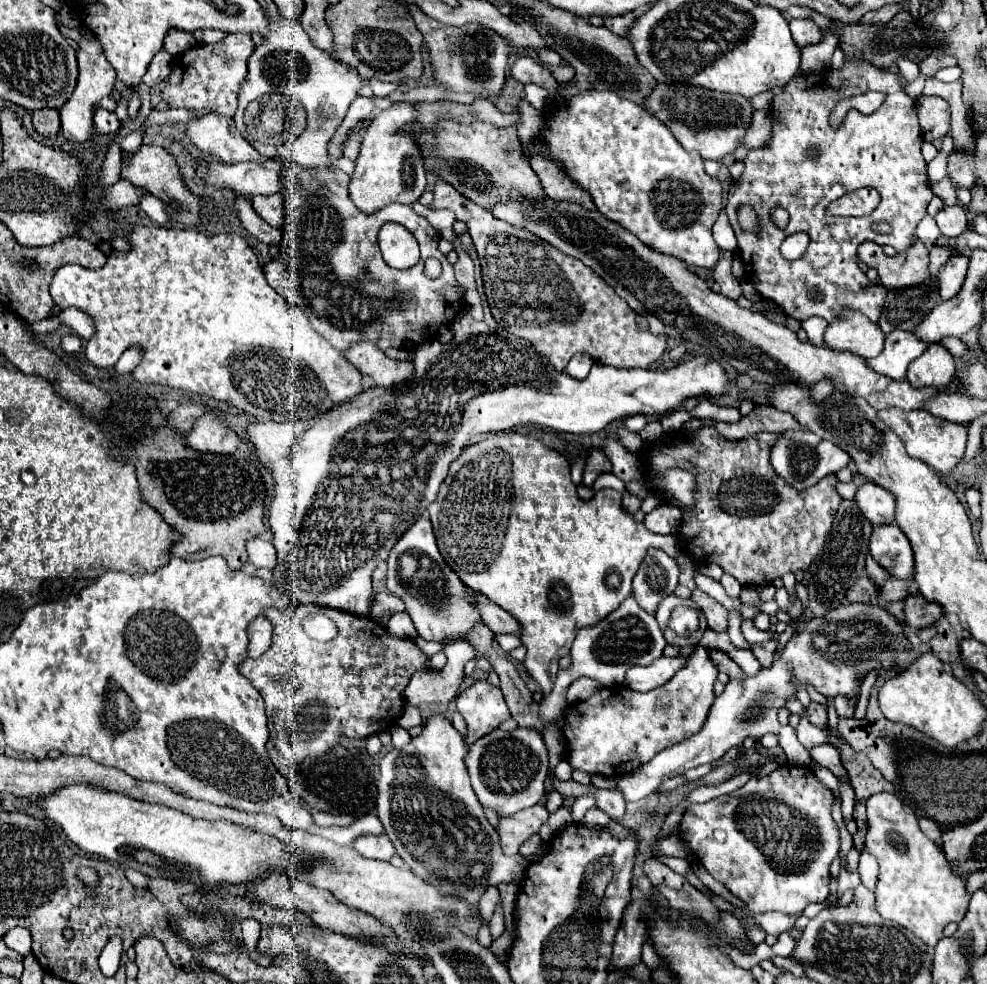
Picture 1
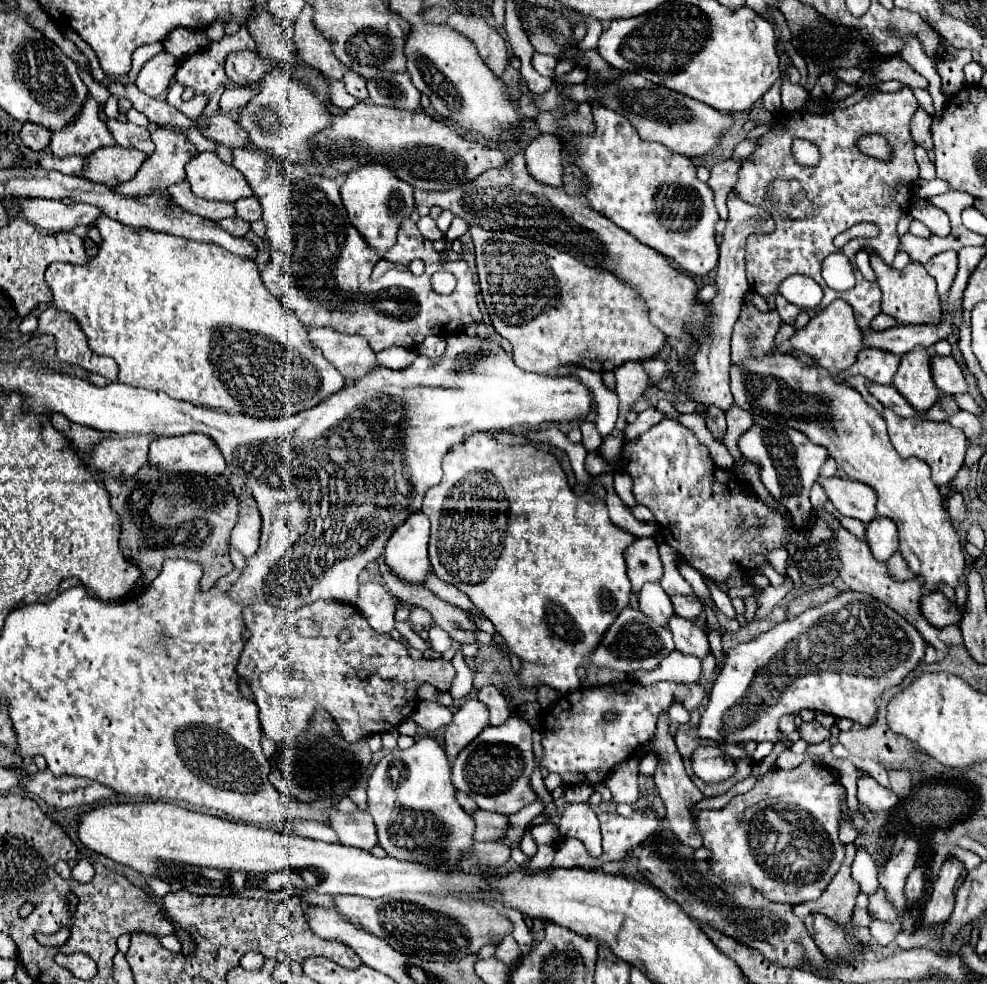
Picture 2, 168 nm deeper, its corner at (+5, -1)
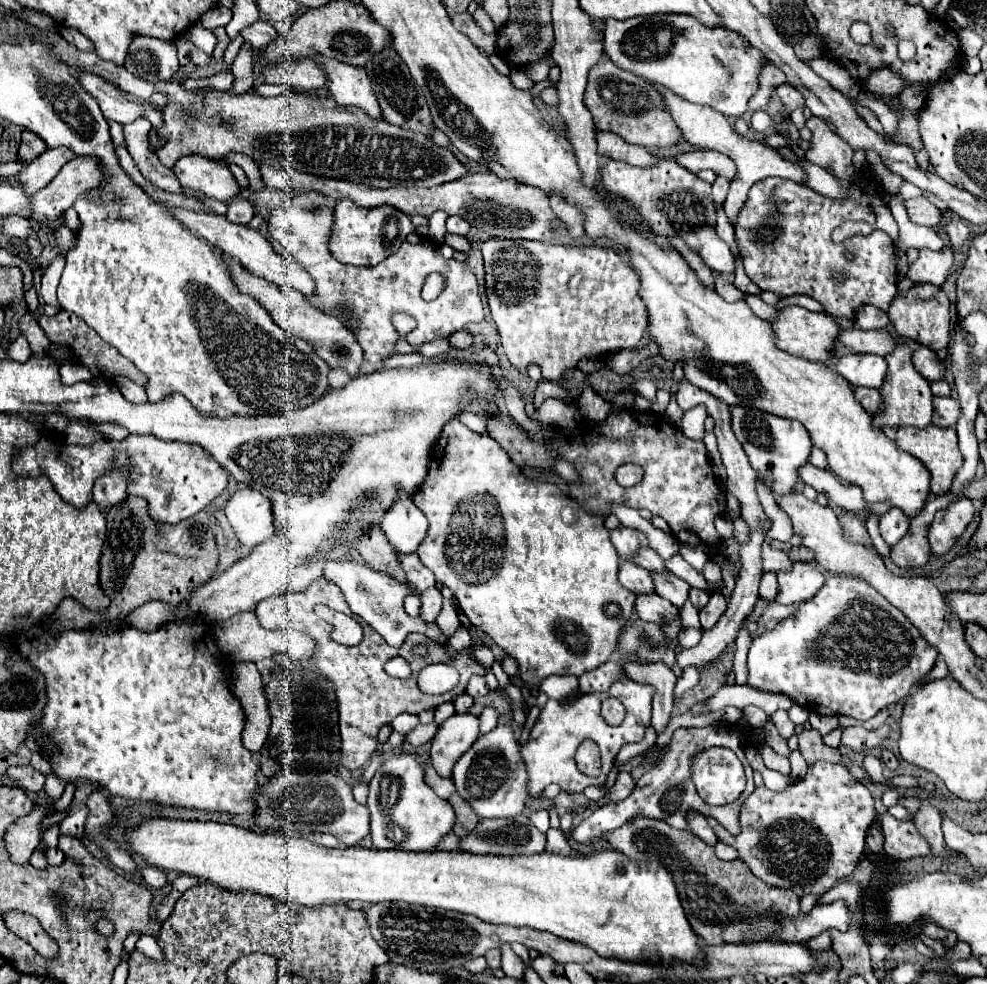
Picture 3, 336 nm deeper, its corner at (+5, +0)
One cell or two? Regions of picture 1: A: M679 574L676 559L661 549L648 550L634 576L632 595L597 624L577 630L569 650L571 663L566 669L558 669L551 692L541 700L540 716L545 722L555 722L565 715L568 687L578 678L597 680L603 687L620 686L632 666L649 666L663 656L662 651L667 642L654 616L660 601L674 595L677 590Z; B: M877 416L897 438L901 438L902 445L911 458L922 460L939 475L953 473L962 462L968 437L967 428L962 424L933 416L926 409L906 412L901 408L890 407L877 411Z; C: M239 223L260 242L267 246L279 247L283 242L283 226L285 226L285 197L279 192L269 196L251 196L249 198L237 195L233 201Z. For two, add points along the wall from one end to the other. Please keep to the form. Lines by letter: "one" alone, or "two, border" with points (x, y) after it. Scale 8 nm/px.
A: two, border (632, 594), (634, 600), (653, 616)
B: one
C: two, border (248, 198), (252, 208), (263, 219), (273, 227), (281, 229)

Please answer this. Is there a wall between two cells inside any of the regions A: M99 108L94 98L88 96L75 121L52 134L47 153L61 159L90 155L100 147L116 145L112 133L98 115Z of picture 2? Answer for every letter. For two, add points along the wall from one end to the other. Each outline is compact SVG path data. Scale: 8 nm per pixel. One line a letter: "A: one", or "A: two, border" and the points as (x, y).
A: one

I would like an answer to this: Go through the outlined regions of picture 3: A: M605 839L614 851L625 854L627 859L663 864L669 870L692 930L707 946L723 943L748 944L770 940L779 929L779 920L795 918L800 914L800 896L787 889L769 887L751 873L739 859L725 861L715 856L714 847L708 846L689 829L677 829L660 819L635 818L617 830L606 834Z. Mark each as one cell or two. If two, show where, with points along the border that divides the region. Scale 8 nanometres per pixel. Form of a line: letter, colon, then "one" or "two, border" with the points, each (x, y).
A: one

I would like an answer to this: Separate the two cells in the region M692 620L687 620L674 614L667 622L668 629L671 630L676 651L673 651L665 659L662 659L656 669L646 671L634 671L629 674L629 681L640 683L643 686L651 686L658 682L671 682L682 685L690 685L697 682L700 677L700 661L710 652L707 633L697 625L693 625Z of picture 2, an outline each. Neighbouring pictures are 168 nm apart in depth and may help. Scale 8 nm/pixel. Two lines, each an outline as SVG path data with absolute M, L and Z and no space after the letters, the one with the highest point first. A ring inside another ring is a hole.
M674 614L668 620L667 626L671 630L676 650L703 660L710 652L708 636L691 621Z
M676 650L662 659L656 669L634 671L629 674L629 681L651 686L658 682L671 682L690 685L700 677L700 659L692 655L684 655Z

